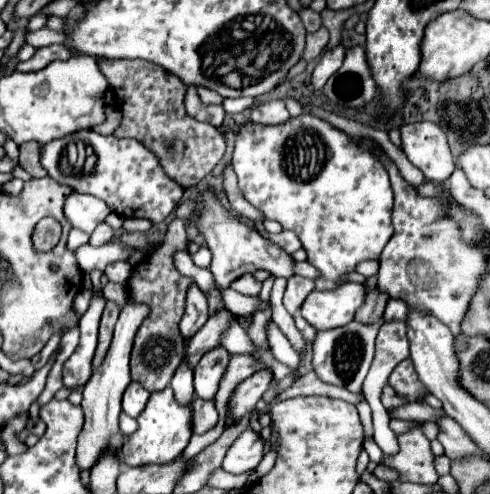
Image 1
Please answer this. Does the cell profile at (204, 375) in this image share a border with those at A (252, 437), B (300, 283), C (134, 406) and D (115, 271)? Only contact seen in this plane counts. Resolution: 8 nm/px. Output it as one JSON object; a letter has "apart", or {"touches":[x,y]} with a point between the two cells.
{"A":"apart","B":"apart","C":"apart","D":"apart"}

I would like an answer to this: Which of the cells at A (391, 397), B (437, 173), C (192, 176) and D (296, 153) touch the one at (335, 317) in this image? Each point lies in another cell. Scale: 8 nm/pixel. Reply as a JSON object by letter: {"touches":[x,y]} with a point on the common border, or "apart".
{"A":"apart","B":"apart","C":"apart","D":{"touches":[329,290]}}

